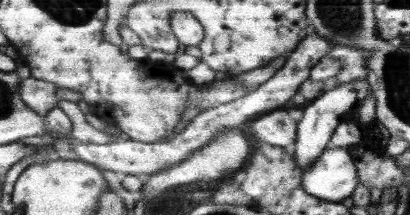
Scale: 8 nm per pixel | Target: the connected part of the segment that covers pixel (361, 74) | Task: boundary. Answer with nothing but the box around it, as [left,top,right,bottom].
[330,46,370,83]

